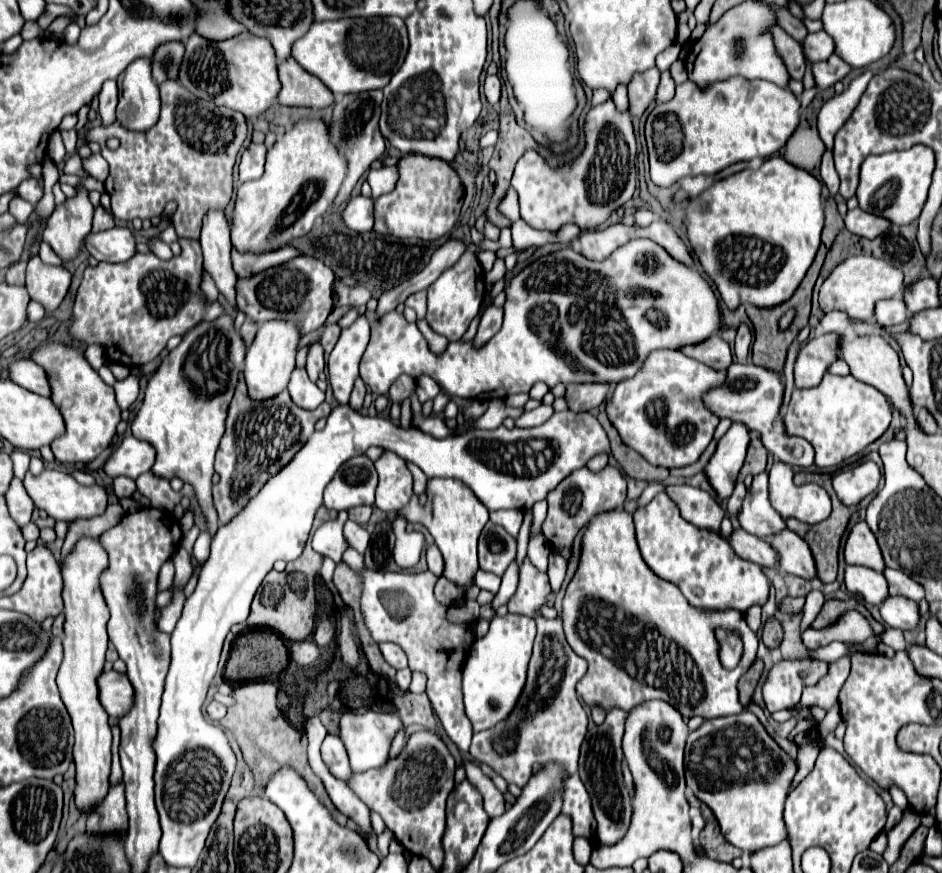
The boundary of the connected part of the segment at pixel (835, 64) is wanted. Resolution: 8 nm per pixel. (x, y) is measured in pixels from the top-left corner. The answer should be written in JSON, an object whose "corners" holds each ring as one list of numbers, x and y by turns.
{"corners":[[836,54,830,56,828,60,822,60,822,62,814,62,812,64,812,74,814,74,814,82,816,82,816,88,818,90,824,90,828,86,834,86,838,80,842,80,852,68,842,60,838,58]]}

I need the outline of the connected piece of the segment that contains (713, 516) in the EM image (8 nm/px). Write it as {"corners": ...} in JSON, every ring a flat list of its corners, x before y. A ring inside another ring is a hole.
{"corners":[[688,484,668,486,666,494,672,498,672,502,676,502,676,506,680,508,680,514,688,522,722,536,720,522,724,518,724,512,718,506,716,498,712,498,708,492,692,488]]}

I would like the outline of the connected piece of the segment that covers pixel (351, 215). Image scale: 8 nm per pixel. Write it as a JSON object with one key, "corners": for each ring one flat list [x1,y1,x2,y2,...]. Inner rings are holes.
{"corners":[[354,196,340,216,342,222,354,232,370,232,374,226,374,202,366,196]]}

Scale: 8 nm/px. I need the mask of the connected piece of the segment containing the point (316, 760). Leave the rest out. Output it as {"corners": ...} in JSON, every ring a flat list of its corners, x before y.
{"corners":[[310,746,310,768,314,770,316,776,320,776,320,780,324,782,328,794,330,794,330,800,334,802,334,806,346,814,350,820,356,822,356,826,360,828,360,834,364,838,368,838,374,830,372,830,372,824,370,824,370,810,368,806,346,786,344,780,338,780,334,778,328,768,324,766,322,758,320,758,320,752,318,752,318,746]]}

